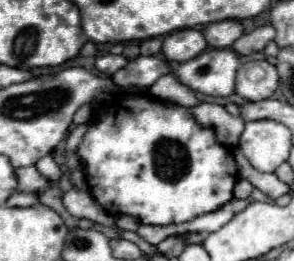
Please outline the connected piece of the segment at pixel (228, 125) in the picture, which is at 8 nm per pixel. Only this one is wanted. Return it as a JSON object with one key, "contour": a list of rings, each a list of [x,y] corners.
{"contour":[[[202,103],[190,109],[192,115],[198,119],[198,123],[202,123],[204,127],[214,127],[218,141],[232,149],[238,145],[238,139],[242,135],[242,127],[244,121],[240,117],[230,115],[222,105],[218,103]]]}

